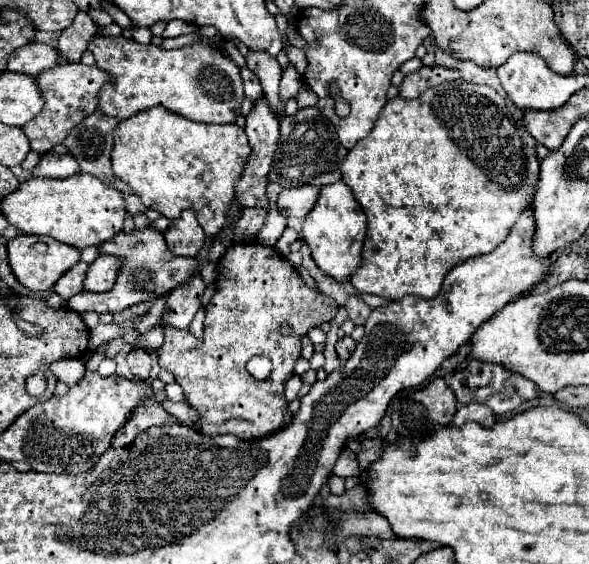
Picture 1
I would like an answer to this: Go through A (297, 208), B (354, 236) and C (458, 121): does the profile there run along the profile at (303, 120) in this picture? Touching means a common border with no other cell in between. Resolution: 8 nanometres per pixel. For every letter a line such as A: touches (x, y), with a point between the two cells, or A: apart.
A: touches (303, 185)
B: touches (330, 184)
C: touches (341, 163)

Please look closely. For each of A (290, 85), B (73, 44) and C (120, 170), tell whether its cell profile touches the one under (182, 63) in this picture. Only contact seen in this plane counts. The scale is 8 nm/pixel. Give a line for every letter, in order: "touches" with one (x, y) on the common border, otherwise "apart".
A: apart
B: touches (91, 38)
C: touches (177, 114)

